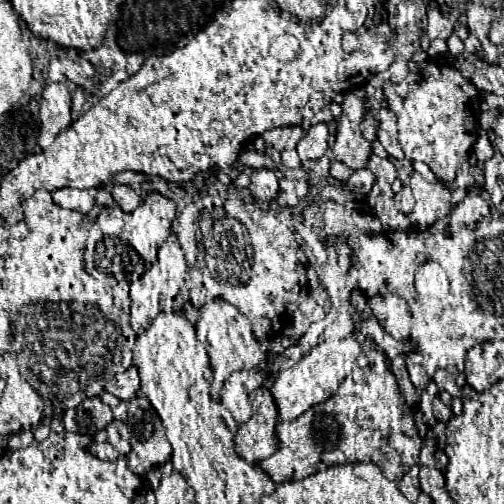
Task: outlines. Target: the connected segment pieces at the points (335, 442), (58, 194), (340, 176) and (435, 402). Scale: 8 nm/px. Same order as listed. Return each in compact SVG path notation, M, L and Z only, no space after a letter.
M364 347L356 369L344 379L340 389L326 401L316 403L296 421L280 421L276 427L278 447L260 461L260 467L278 483L302 479L336 463L372 461L380 465L392 481L418 463L422 439L412 409L404 403L396 378L386 365L380 349Z
M62 187L62 189L52 191L52 201L68 211L78 211L82 215L86 215L94 207L94 195L88 189Z
M334 162L330 167L330 175L338 181L346 181L350 177L350 168L341 162Z
M438 397L432 399L432 407L434 407L434 415L436 415L438 421L448 421L448 417L452 415L450 407L446 403L442 403Z

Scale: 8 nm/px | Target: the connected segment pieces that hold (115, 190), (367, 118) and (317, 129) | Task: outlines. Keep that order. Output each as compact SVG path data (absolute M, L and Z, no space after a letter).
M112 183L110 185L110 193L112 193L112 199L116 203L116 207L120 211L132 211L138 203L140 203L140 195L136 195L130 187L126 185L118 185L118 183Z
M367 110L366 115L364 115L364 135L368 141L374 141L376 139L376 129L378 129L378 121L373 117L372 111Z
M312 123L304 135L304 139L298 143L298 155L300 159L318 159L328 149L330 137L328 125L325 123Z

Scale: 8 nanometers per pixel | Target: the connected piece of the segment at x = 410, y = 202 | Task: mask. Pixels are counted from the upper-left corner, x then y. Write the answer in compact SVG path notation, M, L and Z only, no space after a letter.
M408 185L402 187L402 191L396 195L396 205L398 205L398 209L400 209L402 213L406 213L406 215L410 215L410 211L414 209L414 197L412 197Z

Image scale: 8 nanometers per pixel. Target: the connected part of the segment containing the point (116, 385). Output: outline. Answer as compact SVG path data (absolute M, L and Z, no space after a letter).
M130 367L124 373L118 373L106 383L106 391L116 395L118 399L130 399L140 389L140 379L136 373L136 367Z

